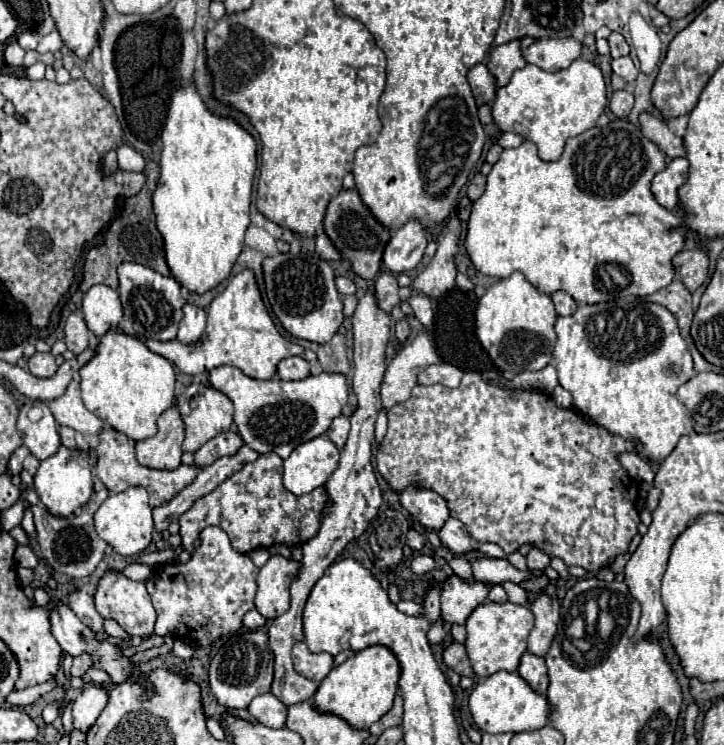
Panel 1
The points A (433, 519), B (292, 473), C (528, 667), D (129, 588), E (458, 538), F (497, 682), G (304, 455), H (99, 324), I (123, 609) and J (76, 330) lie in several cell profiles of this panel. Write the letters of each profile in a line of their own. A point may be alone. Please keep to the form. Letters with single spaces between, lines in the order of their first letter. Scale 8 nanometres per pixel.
A
B G
C
D I
E
F
H
J

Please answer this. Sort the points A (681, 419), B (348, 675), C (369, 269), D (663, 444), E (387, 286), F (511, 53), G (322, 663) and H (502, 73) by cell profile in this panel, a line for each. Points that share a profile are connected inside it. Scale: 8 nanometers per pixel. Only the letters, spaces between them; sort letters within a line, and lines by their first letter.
A D
B
C
E
F H
G

